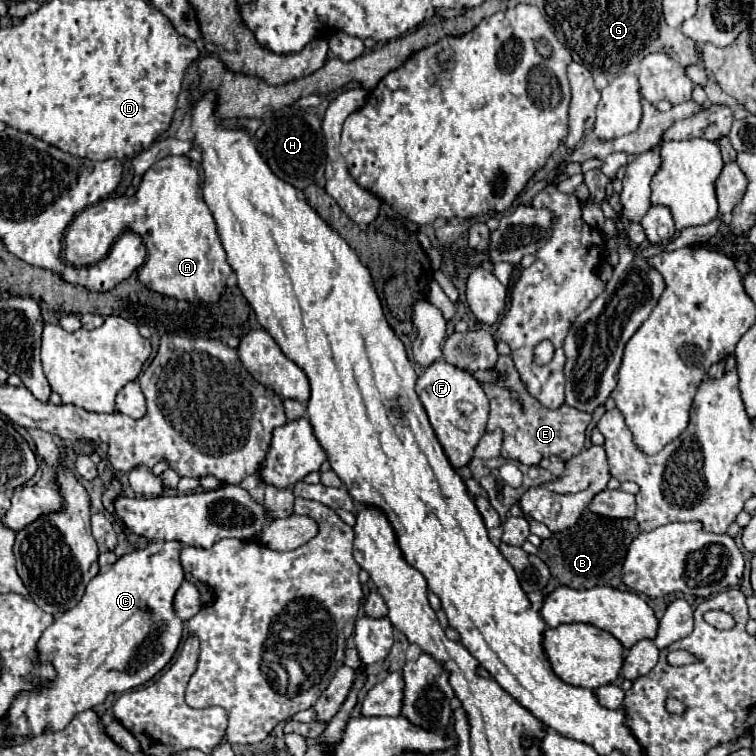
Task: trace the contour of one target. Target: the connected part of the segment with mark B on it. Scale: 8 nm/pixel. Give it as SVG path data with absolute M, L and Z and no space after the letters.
M589 509L581 515L577 525L553 533L549 539L543 539L539 547L539 557L551 569L551 581L543 595L547 597L557 587L571 587L571 589L593 589L595 585L607 585L615 589L625 589L621 581L621 565L627 555L627 547L639 535L639 525L635 519L621 519L613 521L607 517L599 517Z

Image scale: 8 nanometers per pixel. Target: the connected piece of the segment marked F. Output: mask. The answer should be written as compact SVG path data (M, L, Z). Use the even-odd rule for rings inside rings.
M435 361L425 369L425 373L417 381L417 395L429 415L429 421L437 433L439 443L451 465L455 469L465 467L471 457L473 449L485 433L487 419L489 419L489 399L481 387L481 383L467 371L449 365L447 361ZM459 403L467 405L467 413L459 411Z

